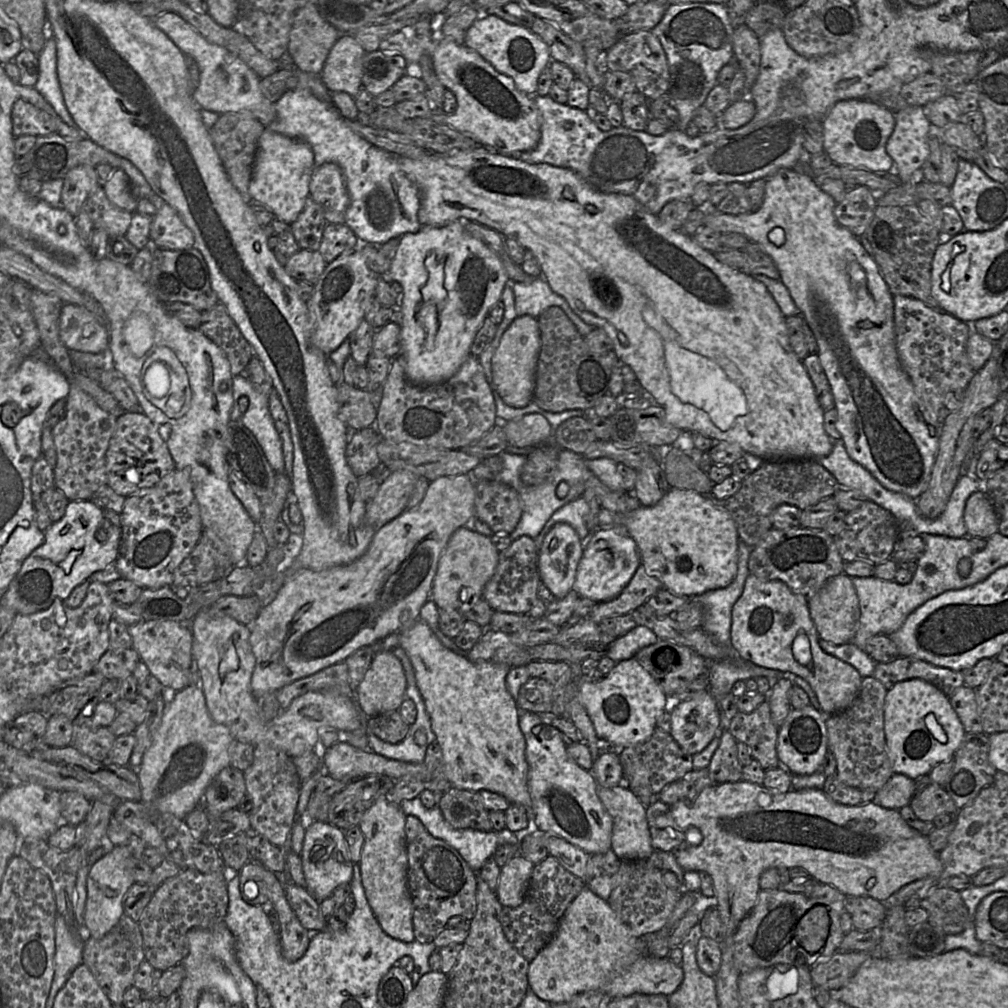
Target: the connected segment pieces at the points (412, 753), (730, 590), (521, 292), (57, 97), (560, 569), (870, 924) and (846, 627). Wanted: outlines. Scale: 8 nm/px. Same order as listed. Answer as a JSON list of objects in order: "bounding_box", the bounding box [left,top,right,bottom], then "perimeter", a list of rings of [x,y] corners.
[{"bounding_box":[367,641,436,763],"perimeter":[[[399,641],[391,652],[400,660],[403,666],[407,680],[405,695],[414,701],[417,714],[415,721],[409,727],[406,737],[396,744],[385,742],[367,730],[370,751],[390,759],[422,763],[427,747],[436,740],[436,735],[431,728],[431,721],[424,700],[417,687],[412,664],[404,649],[399,646]]]},{"bounding_box":[689,540,751,645],"perimeter":[[[739,540],[738,570],[732,583],[725,588],[713,589],[689,597],[700,603],[703,608],[704,620],[701,628],[721,645],[731,645],[732,608],[741,596],[750,574],[748,570],[750,552],[751,547]]]},{"bounding_box":[512,275,595,337],"perimeter":[[[542,275],[529,281],[512,283],[512,290],[517,317],[530,315],[537,318],[551,306],[558,306],[574,323],[582,336],[585,337],[595,329],[573,312],[567,301],[551,289]]]},{"bounding_box":[34,33,75,127],"perimeter":[[[49,33],[43,49],[37,56],[39,76],[34,88],[53,107],[66,125],[75,127],[74,120],[65,105],[58,79],[56,41]]]},{"bounding_box":[538,523,583,598],"perimeter":[[[557,523],[546,534],[538,550],[538,571],[541,582],[552,592],[555,598],[563,598],[572,589],[575,582],[578,563],[583,555],[582,540],[575,529],[567,523]]]},{"bounding_box":[845,896,887,931],"perimeter":[[[847,896],[845,911],[851,915],[855,930],[859,931],[878,930],[887,913],[883,902],[869,896]]]},{"bounding_box":[808,572,861,645],"perimeter":[[[845,572],[828,579],[808,601],[808,606],[819,638],[835,645],[852,642],[859,626],[861,611],[853,582]]]}]

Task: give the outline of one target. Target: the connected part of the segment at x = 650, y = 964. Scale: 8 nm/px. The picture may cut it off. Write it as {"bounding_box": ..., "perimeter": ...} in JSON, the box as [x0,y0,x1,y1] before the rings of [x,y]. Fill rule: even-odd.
{"bounding_box":[528,888,683,1004],"perimeter":[[[589,888],[582,891],[568,906],[550,942],[529,963],[528,983],[541,1000],[551,1004],[565,1003],[575,995],[589,990],[601,991],[607,999],[635,993],[671,995],[683,981],[683,969],[667,957],[655,958],[646,952],[643,940],[634,936],[607,901]]]}

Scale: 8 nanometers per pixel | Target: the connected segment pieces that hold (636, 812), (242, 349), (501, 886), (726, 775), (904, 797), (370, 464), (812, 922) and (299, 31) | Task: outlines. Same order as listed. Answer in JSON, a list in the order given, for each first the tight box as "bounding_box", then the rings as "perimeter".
[{"bounding_box":[597,785,654,861],"perimeter":[[[625,785],[597,786],[597,795],[613,819],[611,849],[621,861],[643,860],[654,850],[646,817],[646,806]]]},{"bounding_box":[197,304,254,376],"perimeter":[[[223,304],[201,311],[197,329],[225,353],[232,376],[245,373],[254,352]]]},{"bounding_box":[496,853,534,907],"perimeter":[[[520,853],[502,868],[496,894],[503,907],[520,906],[526,896],[534,864]]]},{"bounding_box":[708,730,742,783],"perimeter":[[[723,730],[708,766],[711,779],[714,783],[737,782],[742,779],[742,767],[737,757],[737,740]]]},{"bounding_box":[873,773,915,809],"perimeter":[[[893,773],[875,793],[873,801],[889,809],[900,809],[910,803],[915,793],[914,779],[902,773]]]},{"bounding_box":[345,427,381,478],"perimeter":[[[374,427],[350,431],[345,457],[357,478],[371,473],[381,464],[376,450],[379,439],[380,434]]]},{"bounding_box":[797,905,830,953],"perimeter":[[[814,905],[802,917],[797,930],[798,945],[808,953],[823,948],[830,929],[830,917],[826,906]]]},{"bounding_box":[287,3,340,75],"perimeter":[[[308,3],[294,16],[287,56],[300,71],[320,75],[329,51],[340,35],[321,17],[316,5]]]}]

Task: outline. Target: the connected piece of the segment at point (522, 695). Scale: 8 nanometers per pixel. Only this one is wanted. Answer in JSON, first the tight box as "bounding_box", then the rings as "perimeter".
{"bounding_box":[516,678,553,713],"perimeter":[[[532,678],[523,684],[516,700],[521,710],[541,713],[552,710],[553,686],[542,678]]]}

